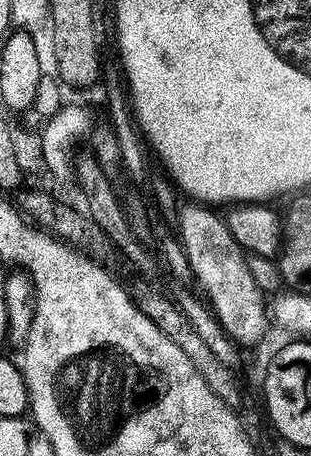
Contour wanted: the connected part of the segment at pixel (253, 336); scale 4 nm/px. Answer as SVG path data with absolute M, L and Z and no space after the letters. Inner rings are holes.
M190 201L178 213L176 233L186 253L194 283L204 291L207 297L205 300L225 333L242 347L258 342L263 337L268 323L270 325L266 301L264 305L263 292L258 290L255 280L249 274L243 250L237 247L231 232L228 231L225 218L209 206Z

